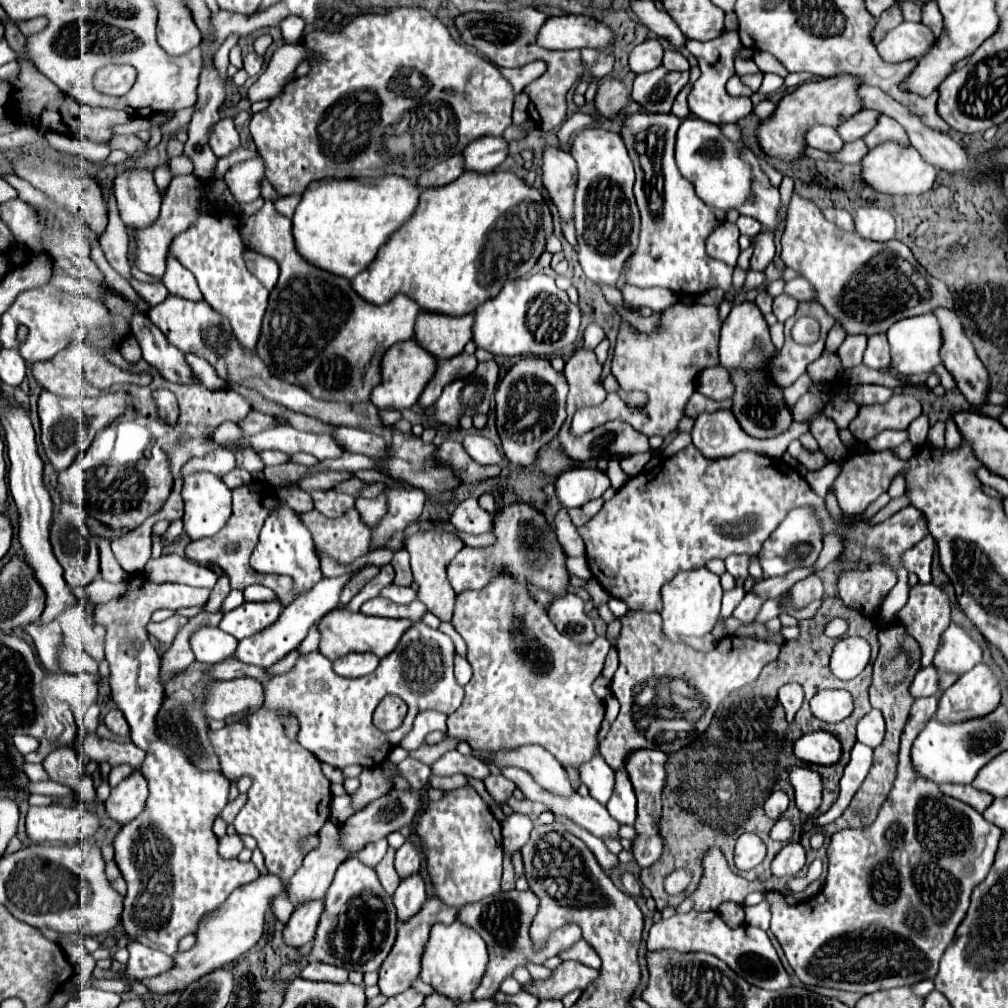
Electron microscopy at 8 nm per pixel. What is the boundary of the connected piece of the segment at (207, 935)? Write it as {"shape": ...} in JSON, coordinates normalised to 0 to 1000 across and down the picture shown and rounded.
{"shape":[[[272,867],[258,869],[256,873],[234,881],[226,889],[226,893],[218,901],[214,901],[214,905],[204,907],[198,913],[198,923],[194,925],[194,929],[196,929],[194,938],[187,944],[175,944],[171,948],[173,950],[173,960],[171,962],[167,962],[159,968],[141,972],[141,976],[147,982],[153,982],[157,986],[183,982],[190,972],[196,972],[202,966],[232,954],[236,948],[246,944],[258,933],[258,929],[262,927],[262,917],[264,917],[262,911],[270,903],[270,893],[276,891],[276,889],[284,889],[284,875],[276,869],[272,869]]]}

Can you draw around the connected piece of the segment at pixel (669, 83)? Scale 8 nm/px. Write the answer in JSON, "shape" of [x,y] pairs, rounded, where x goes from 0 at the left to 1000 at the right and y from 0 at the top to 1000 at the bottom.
{"shape":[[[653,65],[647,71],[631,75],[627,97],[639,111],[663,113],[669,97],[683,83],[683,75],[685,71],[665,71],[659,65]]]}

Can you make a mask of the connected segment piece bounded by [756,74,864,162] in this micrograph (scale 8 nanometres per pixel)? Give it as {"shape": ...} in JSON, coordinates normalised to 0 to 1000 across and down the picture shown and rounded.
{"shape":[[[827,73],[817,79],[800,81],[792,85],[786,93],[780,93],[770,107],[770,115],[764,119],[758,119],[752,127],[754,145],[760,153],[774,157],[774,159],[792,159],[798,155],[798,125],[806,123],[819,123],[819,125],[831,125],[833,115],[845,115],[851,109],[855,109],[855,97],[851,93],[853,85],[857,85],[855,77],[849,77],[845,73]]]}

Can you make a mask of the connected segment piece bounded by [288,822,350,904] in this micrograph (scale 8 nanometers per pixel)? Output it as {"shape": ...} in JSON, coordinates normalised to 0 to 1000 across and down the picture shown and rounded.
{"shape":[[[323,815],[315,827],[317,837],[315,841],[312,841],[310,845],[304,847],[302,857],[296,861],[296,865],[286,873],[286,891],[290,897],[298,897],[310,891],[319,891],[325,883],[325,879],[331,873],[331,865],[333,861],[347,849],[347,843],[341,839],[339,835],[339,819],[331,817],[331,815]]]}

